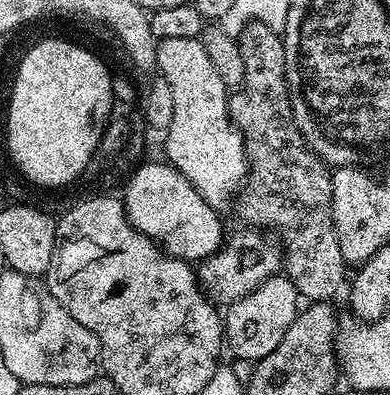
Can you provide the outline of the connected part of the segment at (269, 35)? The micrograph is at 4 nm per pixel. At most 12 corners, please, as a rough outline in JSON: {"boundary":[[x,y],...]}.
{"boundary":[[243,26],[227,112],[249,166],[244,226],[281,242],[304,300],[347,264],[332,170],[295,126],[282,36]]}

